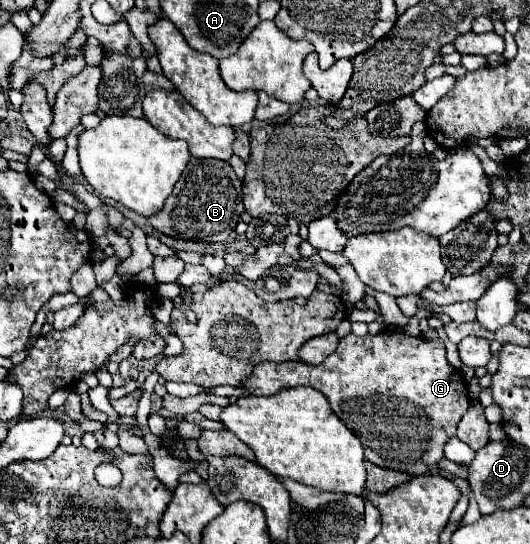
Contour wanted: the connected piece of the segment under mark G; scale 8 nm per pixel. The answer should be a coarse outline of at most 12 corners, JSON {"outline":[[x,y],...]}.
{"outline":[[348,333],[250,395],[328,399],[366,461],[428,473],[470,405],[444,343]]}

